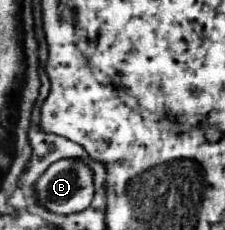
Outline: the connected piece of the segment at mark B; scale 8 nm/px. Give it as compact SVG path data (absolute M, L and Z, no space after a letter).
M63 158L51 164L37 182L41 204L59 214L85 210L95 194L93 172L79 158Z

